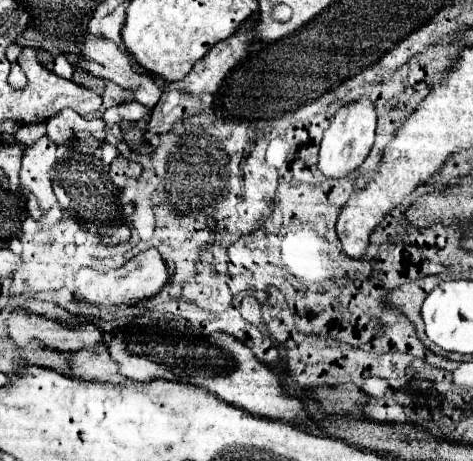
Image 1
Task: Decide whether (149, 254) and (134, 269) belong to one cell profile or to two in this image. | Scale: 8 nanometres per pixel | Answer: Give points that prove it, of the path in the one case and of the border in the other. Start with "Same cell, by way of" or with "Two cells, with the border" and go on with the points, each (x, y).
Same cell, by way of (137, 274)

